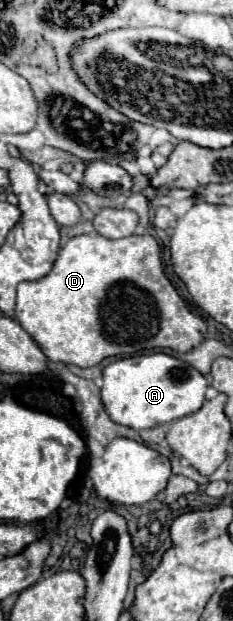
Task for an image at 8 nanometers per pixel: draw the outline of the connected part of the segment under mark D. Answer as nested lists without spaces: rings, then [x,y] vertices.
[[[100,234],[74,236],[60,250],[52,270],[42,280],[18,284],[16,318],[50,362],[76,364],[80,368],[96,366],[108,356],[130,356],[150,348],[188,352],[198,346],[206,334],[206,322],[188,310],[172,282],[166,278],[160,260],[160,244],[152,234],[118,240],[108,240]]]

